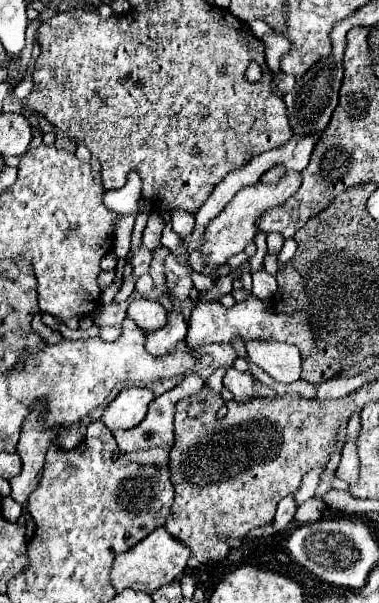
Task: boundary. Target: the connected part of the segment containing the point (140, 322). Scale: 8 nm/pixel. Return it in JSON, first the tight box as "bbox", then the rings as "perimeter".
{"bbox":[128,298,168,330],"perimeter":[[[140,298],[130,302],[128,318],[132,318],[136,326],[142,330],[158,330],[166,326],[168,312],[160,302],[150,302],[146,298]]]}

